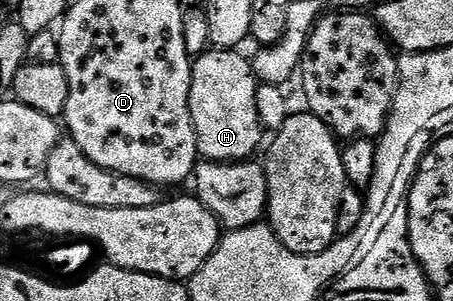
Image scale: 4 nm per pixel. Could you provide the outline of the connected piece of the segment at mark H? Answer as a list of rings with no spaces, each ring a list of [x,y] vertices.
[[[210,48],[204,54],[192,59],[193,75],[191,76],[191,120],[197,133],[197,153],[202,159],[211,162],[244,162],[252,159],[253,154],[261,146],[263,127],[259,120],[257,107],[257,73],[253,71],[253,63],[244,58],[237,50],[219,50]]]

